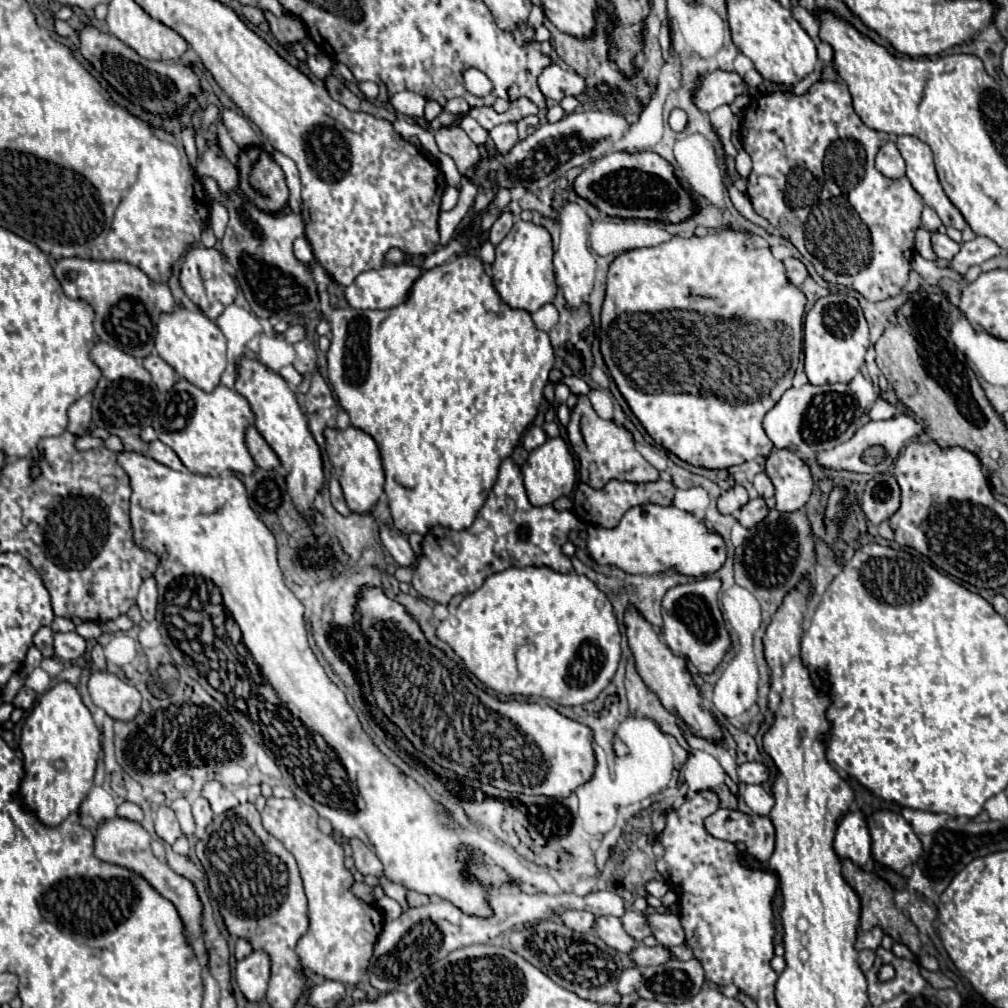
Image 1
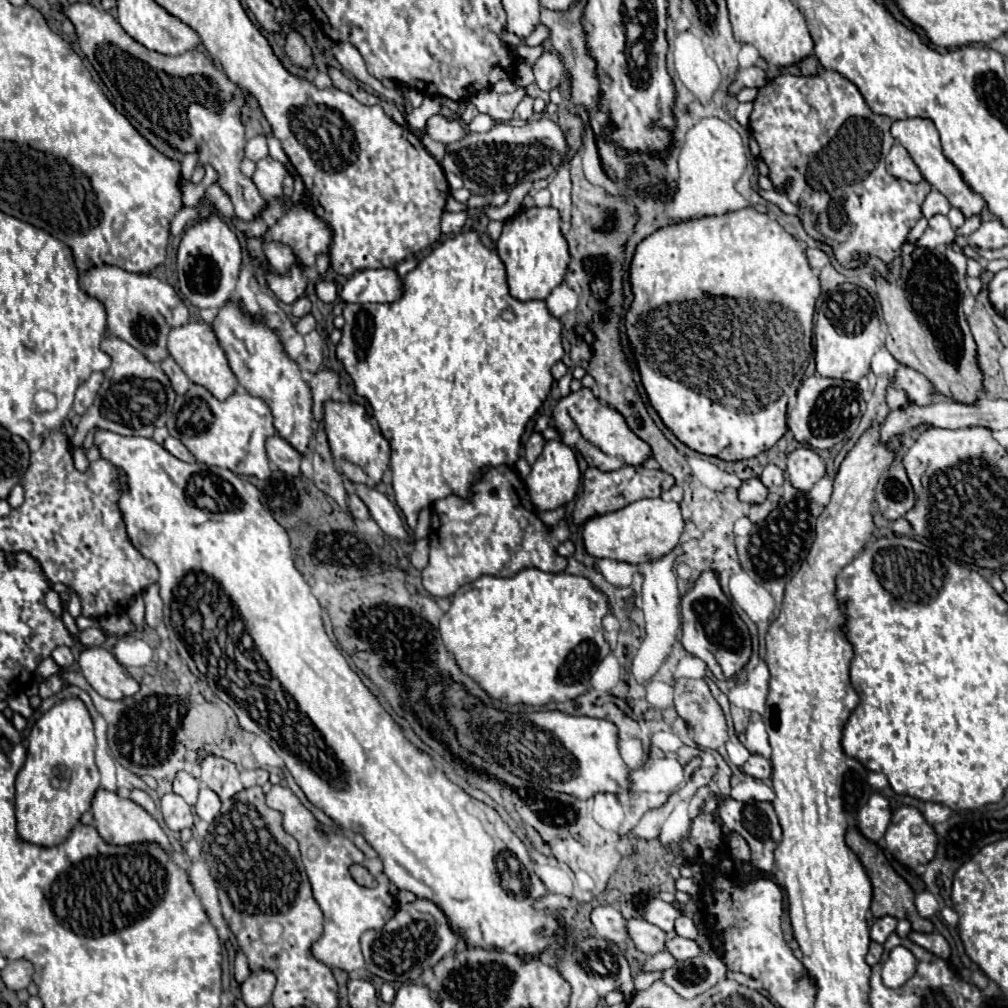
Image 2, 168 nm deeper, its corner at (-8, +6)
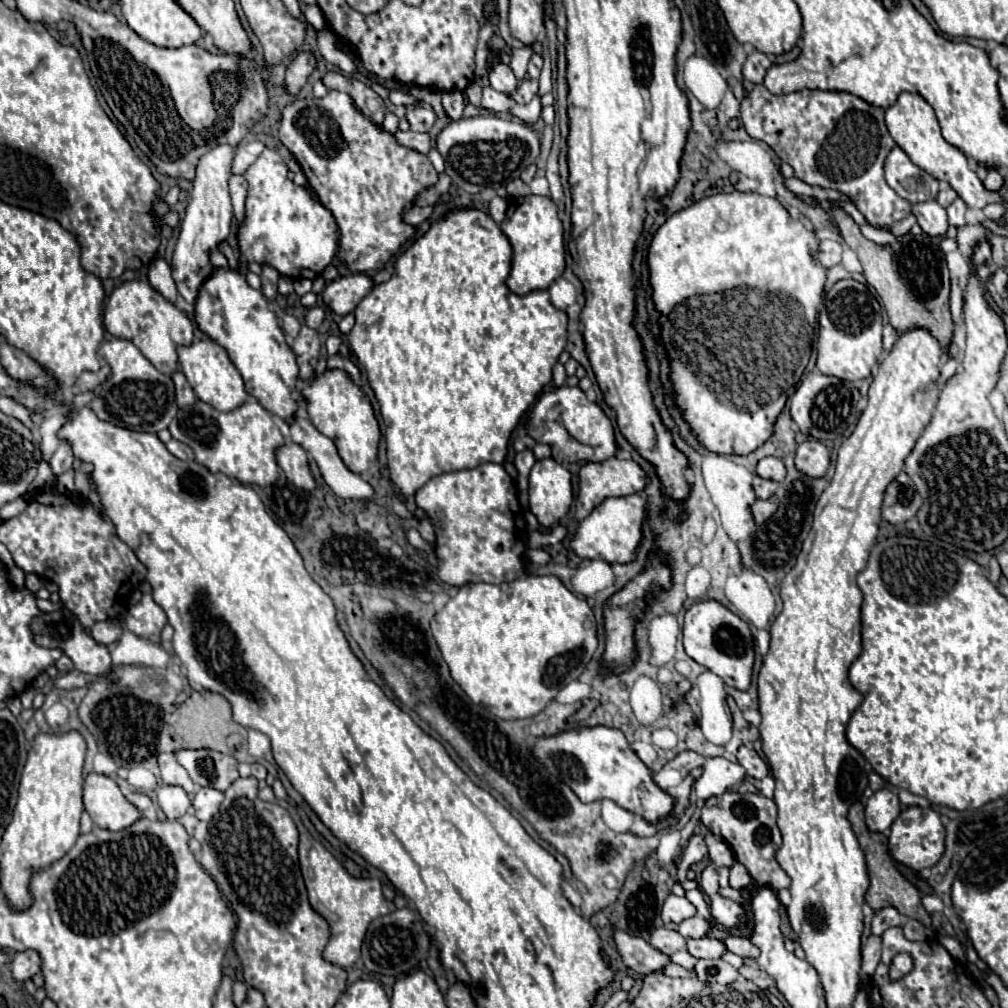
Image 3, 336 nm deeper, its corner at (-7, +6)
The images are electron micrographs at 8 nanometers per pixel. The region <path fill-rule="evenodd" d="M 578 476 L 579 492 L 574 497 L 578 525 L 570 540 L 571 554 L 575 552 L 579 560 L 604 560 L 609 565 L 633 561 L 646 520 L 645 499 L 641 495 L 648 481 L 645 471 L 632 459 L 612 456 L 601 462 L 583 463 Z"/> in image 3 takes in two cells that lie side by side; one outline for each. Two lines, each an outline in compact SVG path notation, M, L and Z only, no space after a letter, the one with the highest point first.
M612 456L601 462L585 462L580 467L578 473L579 492L574 497L576 521L583 520L588 514L593 511L595 506L599 505L605 498L612 498L618 496L630 496L630 494L642 493L643 488L647 484L645 471L636 464L634 460L623 460Z
M630 494L605 498L593 508L583 520L578 521L575 536L571 538L571 554L575 552L577 559L604 560L609 565L628 563L636 558L635 550L641 542L641 533L646 520L645 499L643 495Z

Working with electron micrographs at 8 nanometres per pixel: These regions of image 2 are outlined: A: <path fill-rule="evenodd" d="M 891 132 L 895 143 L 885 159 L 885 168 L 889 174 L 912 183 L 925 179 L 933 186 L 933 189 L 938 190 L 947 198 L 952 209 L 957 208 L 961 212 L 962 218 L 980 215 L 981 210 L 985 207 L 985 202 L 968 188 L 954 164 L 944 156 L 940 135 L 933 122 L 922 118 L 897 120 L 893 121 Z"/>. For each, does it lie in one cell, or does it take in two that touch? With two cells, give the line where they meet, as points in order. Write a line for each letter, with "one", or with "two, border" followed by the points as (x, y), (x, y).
A: two, border (895, 141), (898, 141), (905, 148), (923, 178)

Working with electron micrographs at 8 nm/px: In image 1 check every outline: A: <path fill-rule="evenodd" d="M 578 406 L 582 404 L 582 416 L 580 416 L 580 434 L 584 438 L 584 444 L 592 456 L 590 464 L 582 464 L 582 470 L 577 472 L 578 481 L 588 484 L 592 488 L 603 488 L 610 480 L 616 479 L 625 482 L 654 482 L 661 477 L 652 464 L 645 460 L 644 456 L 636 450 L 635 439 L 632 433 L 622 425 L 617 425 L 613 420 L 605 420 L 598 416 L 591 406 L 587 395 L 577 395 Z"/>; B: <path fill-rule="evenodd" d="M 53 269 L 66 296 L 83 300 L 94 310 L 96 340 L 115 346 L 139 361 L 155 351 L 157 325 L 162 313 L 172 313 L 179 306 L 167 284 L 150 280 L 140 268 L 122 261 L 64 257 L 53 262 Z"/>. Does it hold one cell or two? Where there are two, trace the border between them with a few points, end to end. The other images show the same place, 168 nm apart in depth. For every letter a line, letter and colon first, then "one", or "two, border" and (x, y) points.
A: one
B: one

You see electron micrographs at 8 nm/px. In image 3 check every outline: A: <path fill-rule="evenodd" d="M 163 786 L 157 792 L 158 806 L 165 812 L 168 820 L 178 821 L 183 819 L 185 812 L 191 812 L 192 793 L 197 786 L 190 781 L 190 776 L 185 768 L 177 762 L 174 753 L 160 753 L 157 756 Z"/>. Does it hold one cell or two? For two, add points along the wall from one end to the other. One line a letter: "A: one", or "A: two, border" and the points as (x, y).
A: two, border (164, 784), (180, 785), (191, 795)

